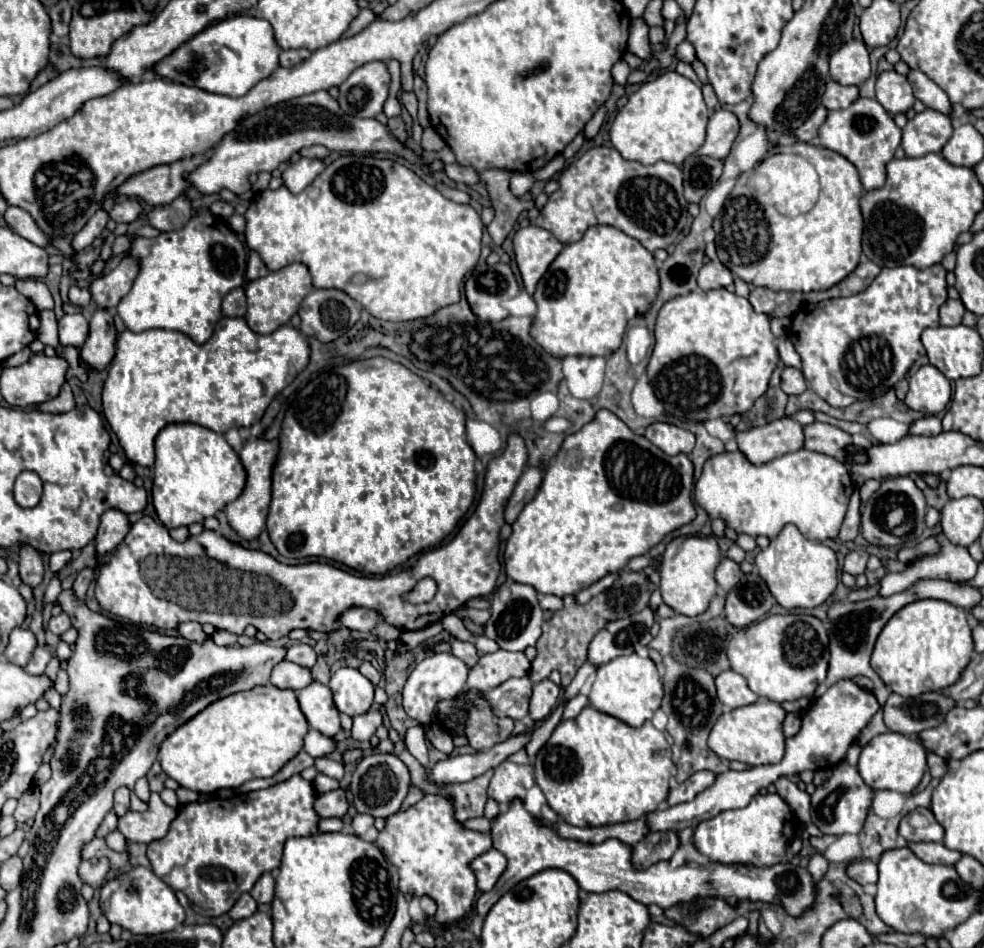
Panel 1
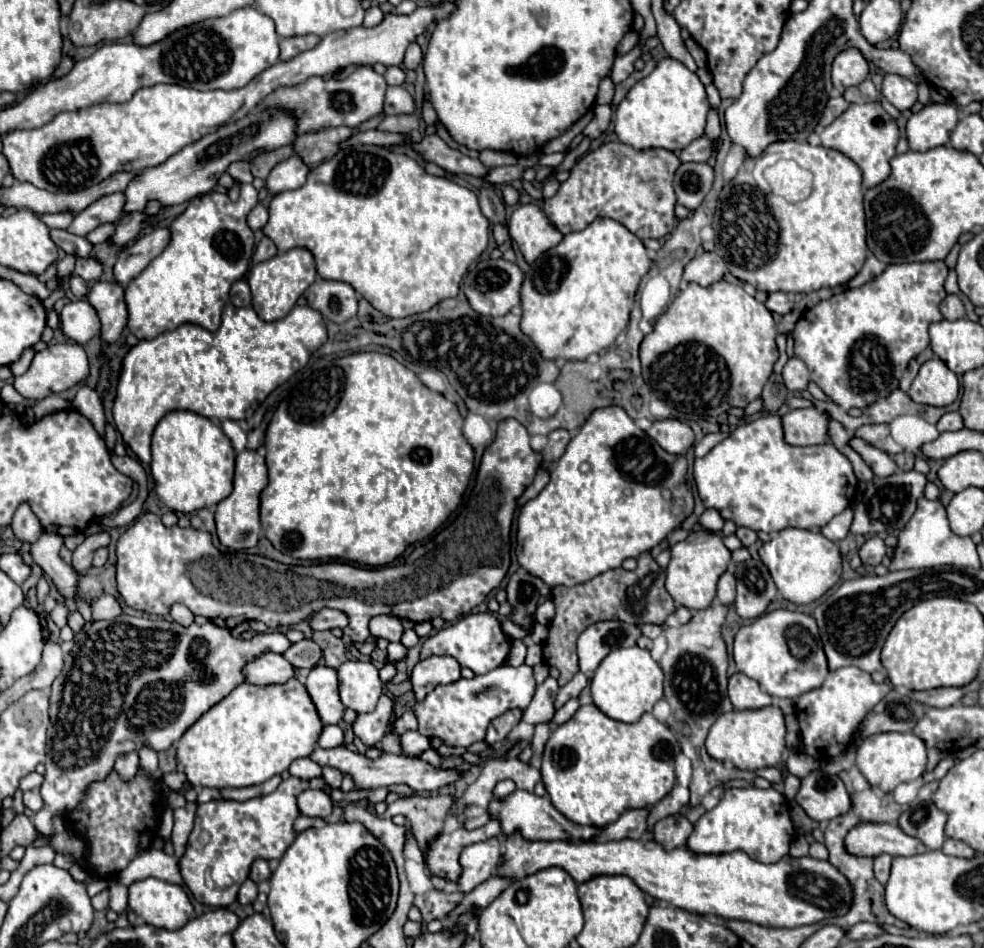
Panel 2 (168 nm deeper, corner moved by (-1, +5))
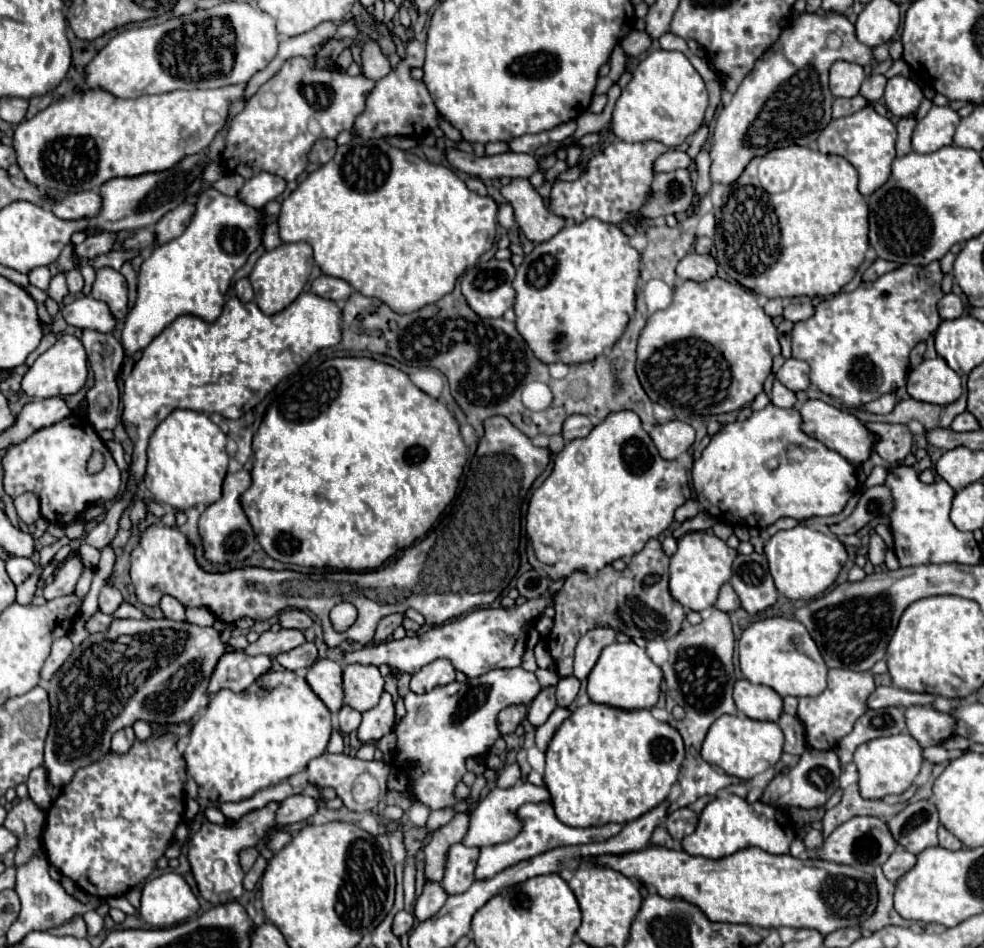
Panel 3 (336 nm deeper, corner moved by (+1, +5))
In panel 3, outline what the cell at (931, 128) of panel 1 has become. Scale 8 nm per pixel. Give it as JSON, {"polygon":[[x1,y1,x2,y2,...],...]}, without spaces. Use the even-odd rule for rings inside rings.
{"polygon":[[933,105,929,113,917,121,917,127,913,131,913,151,933,153,945,145,951,145,959,119,961,117,951,107]]}

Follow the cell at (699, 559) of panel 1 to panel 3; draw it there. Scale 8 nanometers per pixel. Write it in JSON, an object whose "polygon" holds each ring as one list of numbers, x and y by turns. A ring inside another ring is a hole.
{"polygon":[[693,531,685,533,679,539,679,549,671,557,669,565,669,591,671,595,691,611,705,611,715,605,717,593,725,581,731,577,731,563,737,557,737,551,727,547,725,541,707,533,707,531]]}

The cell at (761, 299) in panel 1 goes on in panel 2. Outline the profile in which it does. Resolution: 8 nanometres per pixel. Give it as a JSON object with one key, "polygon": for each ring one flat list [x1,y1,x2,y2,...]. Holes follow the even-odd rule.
{"polygon":[[769,293,769,299,765,301,765,307,773,313,787,315,793,311,795,303,791,301,791,293]]}

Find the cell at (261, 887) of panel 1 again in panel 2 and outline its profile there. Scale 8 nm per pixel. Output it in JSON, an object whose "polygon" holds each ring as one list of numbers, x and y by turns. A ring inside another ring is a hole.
{"polygon":[[255,859,253,865,251,865,251,875,249,875,249,877,251,877,255,883,263,883,263,881,269,879,269,875,271,875,269,863,267,863,265,859]]}

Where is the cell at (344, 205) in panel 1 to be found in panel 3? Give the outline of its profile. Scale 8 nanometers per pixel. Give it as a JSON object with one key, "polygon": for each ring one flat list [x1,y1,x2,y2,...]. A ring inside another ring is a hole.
{"polygon":[[353,137,349,143,339,145,335,157,321,165,319,169,315,169,313,173,307,175,305,181,301,181,297,185,297,189,285,197,281,201,281,213,277,217,277,225,279,225,279,237,283,243,293,243,293,241,305,241,313,247,315,251,315,261,317,267,331,277,339,277,345,279,347,283,351,283,351,287,359,293,363,293,365,297,375,297,383,303,387,303,395,313,413,313,415,309,423,309,423,305,431,305,435,301,439,301,441,297,445,297,447,293,451,293,455,281,459,275,463,275,463,271,467,267,473,267,477,263,477,259,491,249,493,241,495,241,495,215,497,215,497,203,491,197,481,197,475,191,471,191,465,181,461,181,449,167,443,165,433,165,421,159,407,159,409,155,401,149,393,149,389,147,387,141,383,139,365,139,365,137]]}

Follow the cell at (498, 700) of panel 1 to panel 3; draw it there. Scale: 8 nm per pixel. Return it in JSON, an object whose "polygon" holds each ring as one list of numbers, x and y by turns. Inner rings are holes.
{"polygon":[[523,667,493,669,465,683,439,685,429,693,405,695,407,715,397,725,397,749,393,763,407,771,409,789,415,801,431,809,453,805,453,789,465,775,465,759,485,755,487,749,501,737,497,731,497,713,505,707,531,703,541,691,537,677]]}

